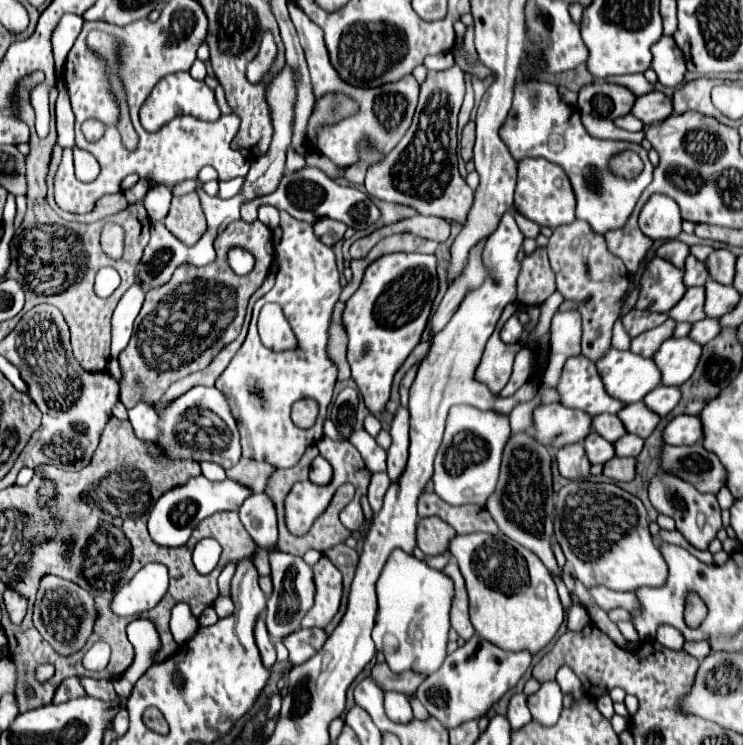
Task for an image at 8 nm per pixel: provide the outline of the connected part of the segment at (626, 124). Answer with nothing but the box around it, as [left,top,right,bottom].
[613,113,643,131]

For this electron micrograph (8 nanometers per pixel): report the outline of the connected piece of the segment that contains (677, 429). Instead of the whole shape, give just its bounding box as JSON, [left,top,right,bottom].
[663,415,701,445]

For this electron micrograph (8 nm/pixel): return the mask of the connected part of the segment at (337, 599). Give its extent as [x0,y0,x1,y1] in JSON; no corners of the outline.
[301,557,341,627]

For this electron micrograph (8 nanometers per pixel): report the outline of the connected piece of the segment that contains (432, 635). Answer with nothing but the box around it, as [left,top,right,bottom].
[373,549,453,675]

